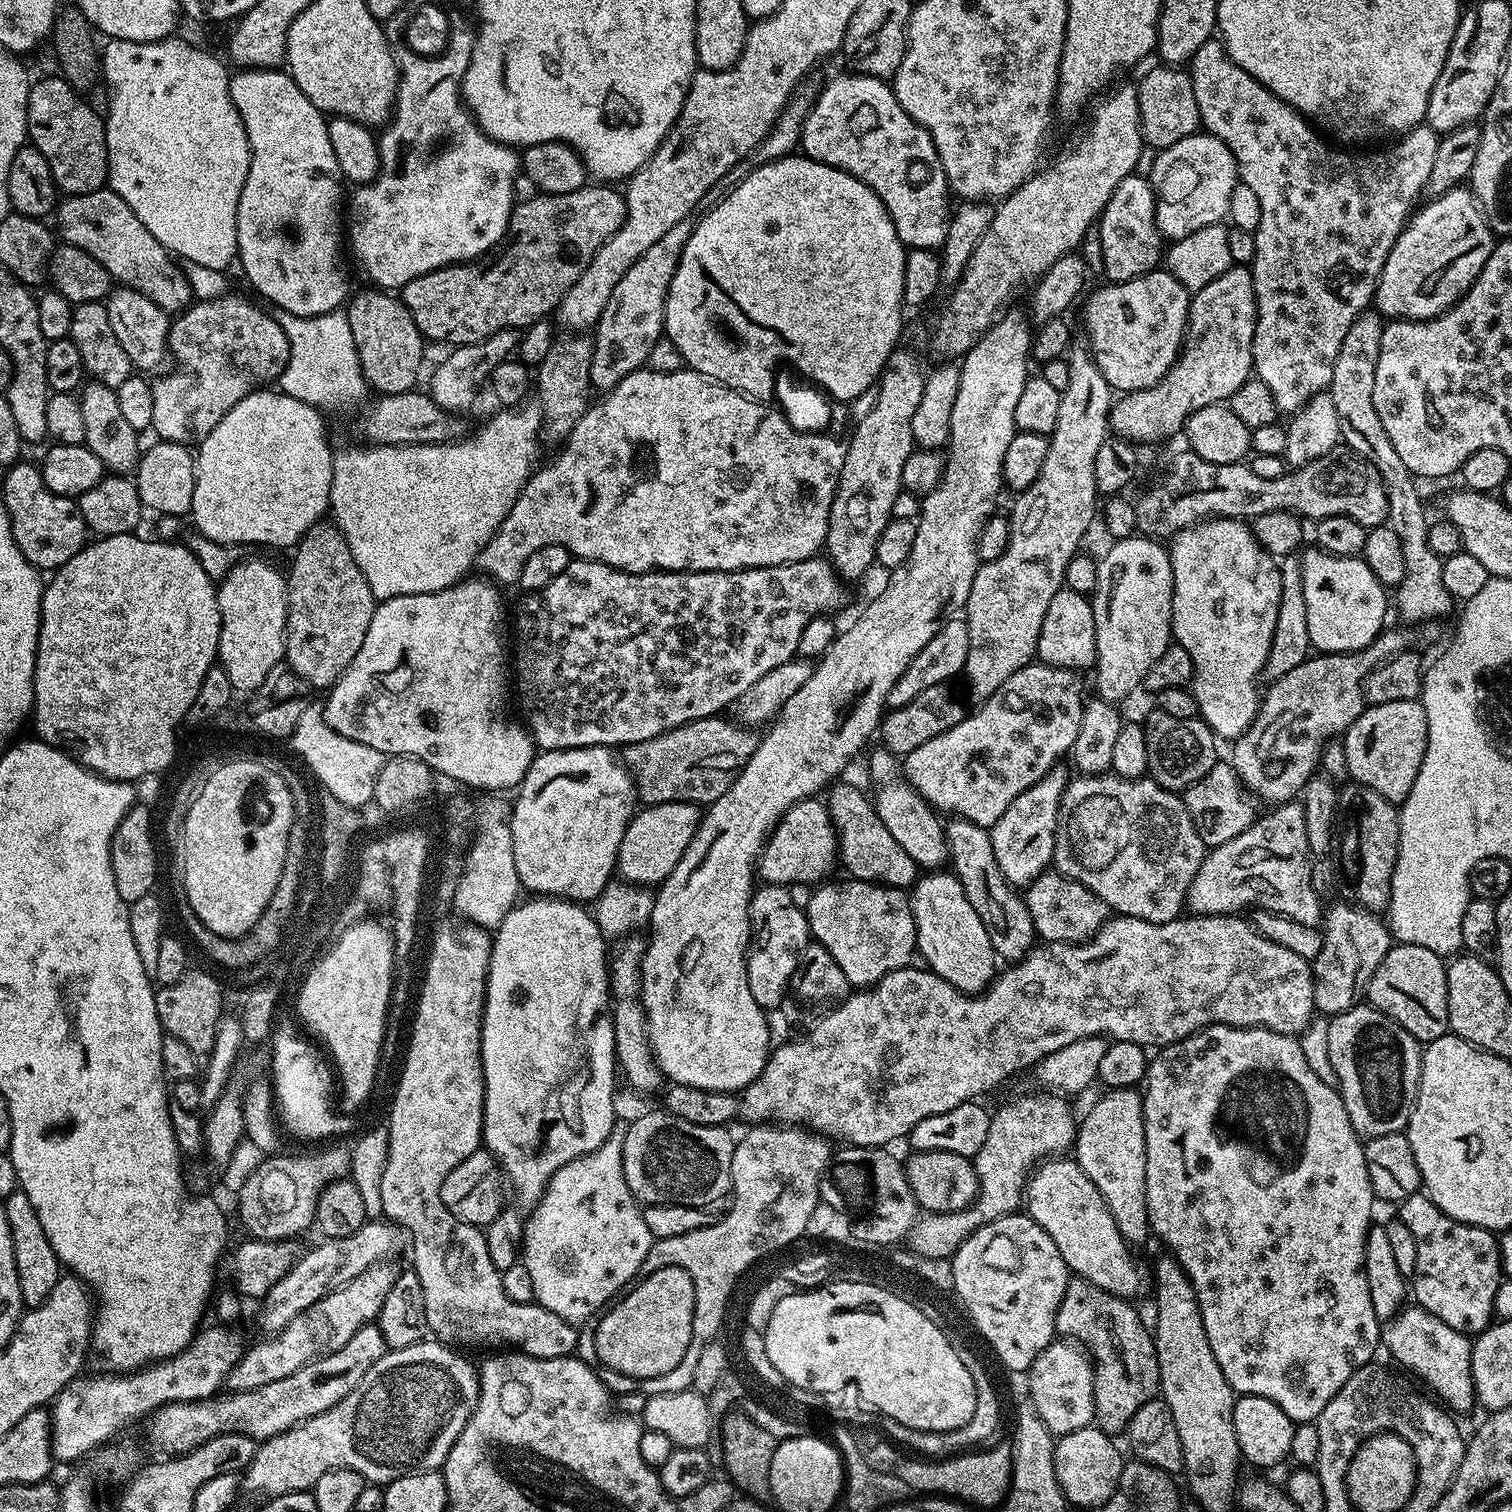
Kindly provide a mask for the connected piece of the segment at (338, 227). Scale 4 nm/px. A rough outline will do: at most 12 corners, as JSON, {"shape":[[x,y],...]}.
{"shape":[[284,70],[228,85],[252,151],[243,279],[280,312],[350,296],[325,113]]}

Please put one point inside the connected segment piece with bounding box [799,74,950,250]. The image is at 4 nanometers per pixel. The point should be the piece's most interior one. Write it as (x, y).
(862, 129)

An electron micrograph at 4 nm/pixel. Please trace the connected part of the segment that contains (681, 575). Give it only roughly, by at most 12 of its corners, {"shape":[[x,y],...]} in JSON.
{"shape":[[573,559],[516,612],[537,749],[723,713],[835,613],[827,559]]}

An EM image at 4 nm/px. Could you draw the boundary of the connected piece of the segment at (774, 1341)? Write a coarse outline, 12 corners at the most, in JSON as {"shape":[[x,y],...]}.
{"shape":[[891,1288],[798,1290],[763,1332],[794,1386],[916,1430],[974,1418],[941,1325]]}

